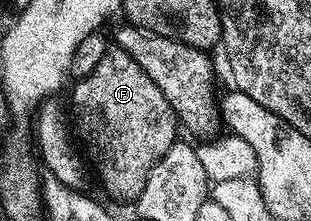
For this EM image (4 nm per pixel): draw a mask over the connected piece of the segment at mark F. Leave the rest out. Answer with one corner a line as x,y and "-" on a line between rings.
119,45
106,51
92,73
77,78
72,84
72,115
76,118
76,131
84,142
83,154
89,164
92,162
105,193
120,203
131,204
140,198
142,189
146,189
150,169
154,169
154,165
158,165
172,144
177,142
178,120
170,101
166,101
162,89
154,85
144,67

